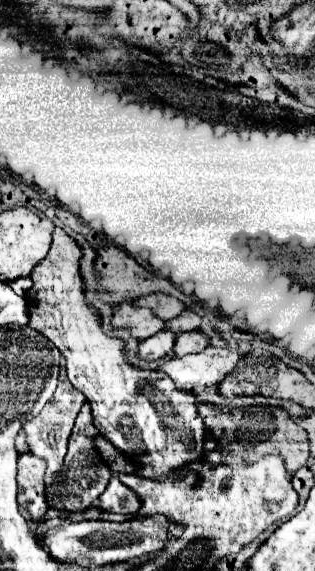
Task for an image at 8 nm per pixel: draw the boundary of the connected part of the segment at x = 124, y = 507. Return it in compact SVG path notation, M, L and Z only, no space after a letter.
M111 478L107 490L99 496L95 504L107 512L119 512L119 514L137 512L141 508L139 496L117 478Z

